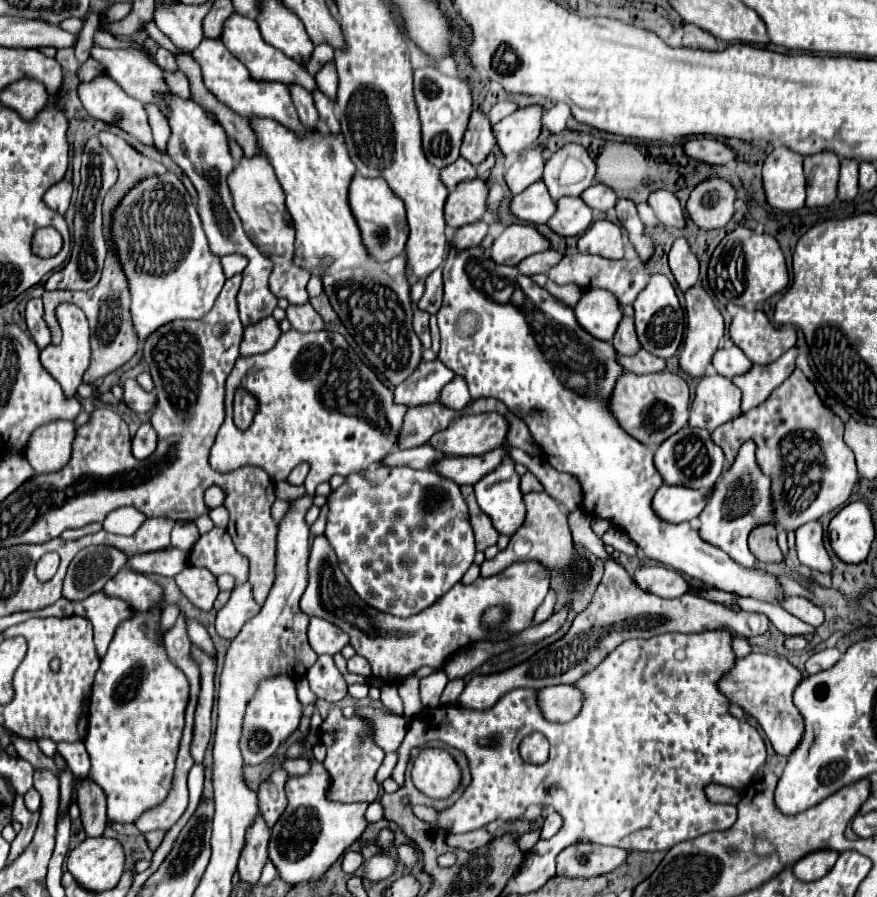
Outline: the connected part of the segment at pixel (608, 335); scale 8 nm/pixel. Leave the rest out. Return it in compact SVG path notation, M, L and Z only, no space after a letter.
M589 289L577 303L575 315L583 329L587 329L591 335L601 337L603 341L611 341L623 317L623 311L617 297L611 291Z

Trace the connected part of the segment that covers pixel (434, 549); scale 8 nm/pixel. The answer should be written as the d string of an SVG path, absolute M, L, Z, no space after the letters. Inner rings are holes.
M373 465L363 473L347 477L345 483L329 495L325 537L331 541L331 547L339 557L339 567L355 593L367 601L367 605L395 617L411 617L423 611L427 605L433 605L465 575L475 555L473 529L459 485L439 477L431 469L387 469Z

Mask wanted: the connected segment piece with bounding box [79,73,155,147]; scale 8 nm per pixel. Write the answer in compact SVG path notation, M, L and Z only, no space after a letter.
M107 73L97 75L91 83L81 83L79 85L79 99L83 103L83 109L91 117L101 119L101 121L111 123L111 125L117 125L119 129L127 131L129 135L133 135L135 139L139 139L147 147L153 147L155 145L153 143L153 135L151 135L151 127L149 127L149 119L147 119L145 105L141 101L137 101L135 97L127 95Z

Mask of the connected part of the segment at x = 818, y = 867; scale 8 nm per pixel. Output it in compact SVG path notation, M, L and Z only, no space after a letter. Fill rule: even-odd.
M835 849L811 851L793 865L793 873L801 881L817 881L817 879L825 877L827 871L831 871L831 867L837 861L837 855L839 853Z

